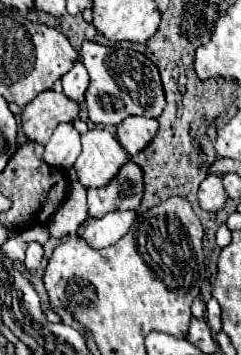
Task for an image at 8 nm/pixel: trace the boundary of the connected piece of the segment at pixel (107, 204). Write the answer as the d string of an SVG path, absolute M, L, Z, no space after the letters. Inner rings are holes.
M127 160L115 178L105 188L89 188L89 216L103 218L113 210L137 210L143 200L143 170L133 160Z

